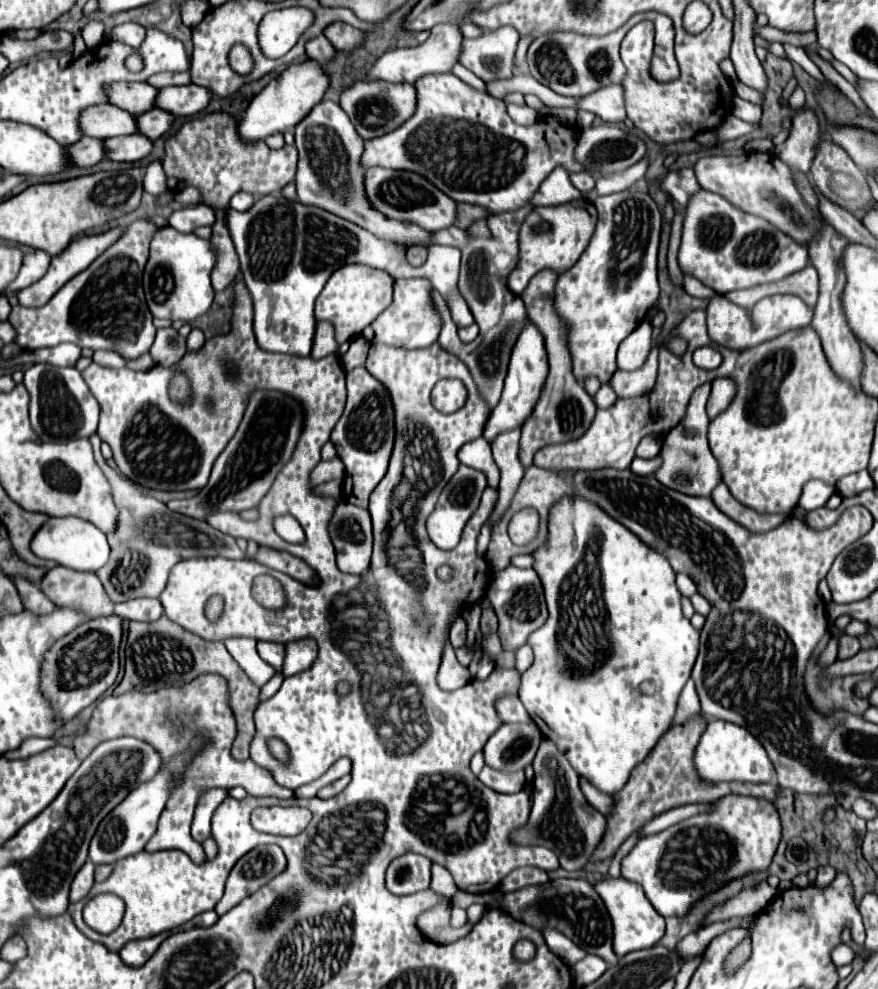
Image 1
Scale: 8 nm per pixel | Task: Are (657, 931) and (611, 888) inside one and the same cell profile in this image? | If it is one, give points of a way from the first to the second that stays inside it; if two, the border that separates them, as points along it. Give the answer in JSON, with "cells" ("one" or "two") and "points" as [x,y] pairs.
{"cells":"one","points":[[654,932],[641,925],[626,894]]}

